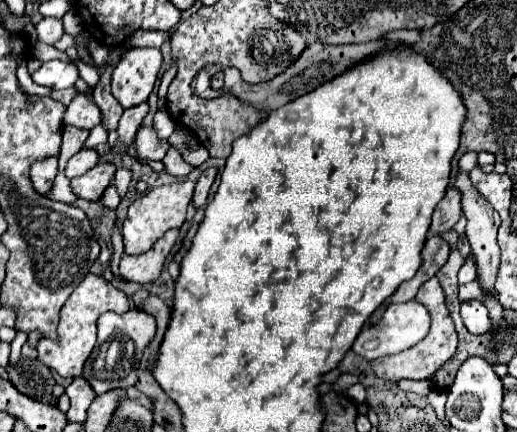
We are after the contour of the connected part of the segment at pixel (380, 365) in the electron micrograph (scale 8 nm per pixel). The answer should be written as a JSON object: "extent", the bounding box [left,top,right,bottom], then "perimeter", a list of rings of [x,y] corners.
{"extent":[371,279,457,381],"perimeter":[[[431,279],[427,283],[421,285],[419,293],[415,295],[415,301],[419,301],[421,305],[425,305],[431,313],[431,329],[429,335],[419,341],[417,345],[413,345],[407,351],[401,351],[397,355],[389,355],[389,357],[381,357],[371,361],[371,367],[375,371],[377,377],[383,377],[387,381],[399,381],[399,379],[429,379],[435,371],[439,371],[449,359],[451,355],[455,355],[457,349],[457,333],[453,327],[453,321],[449,317],[449,309],[445,305],[445,297],[443,297],[443,289],[437,283],[437,279]]]}

